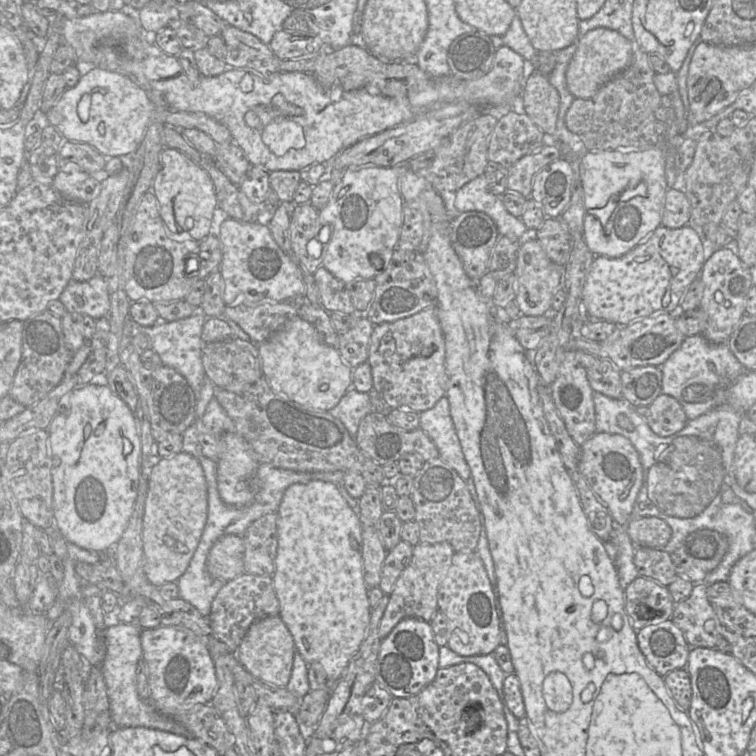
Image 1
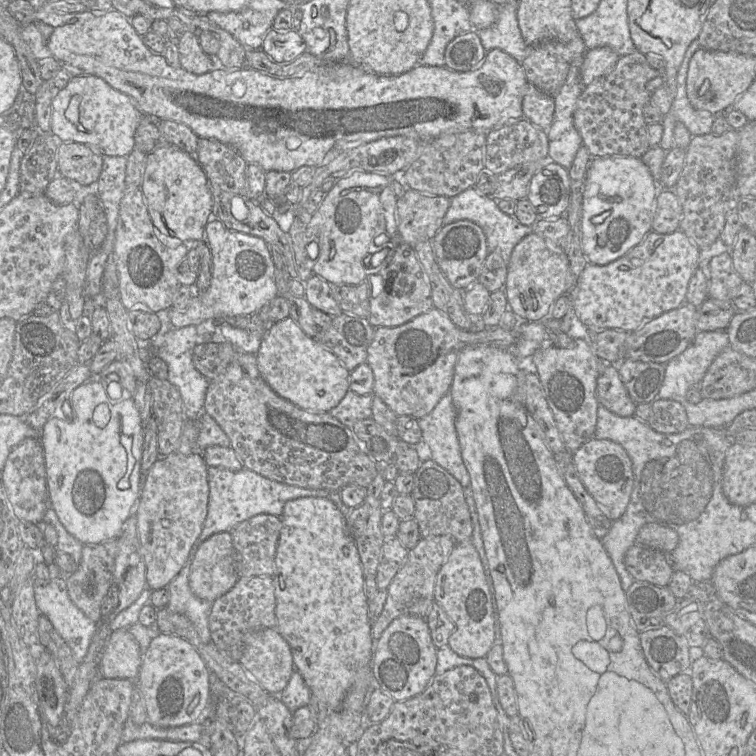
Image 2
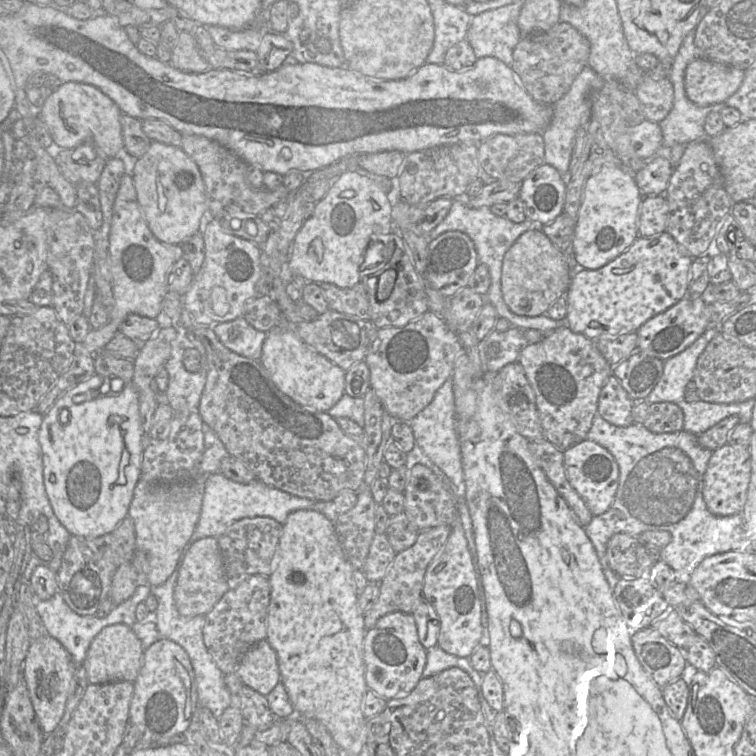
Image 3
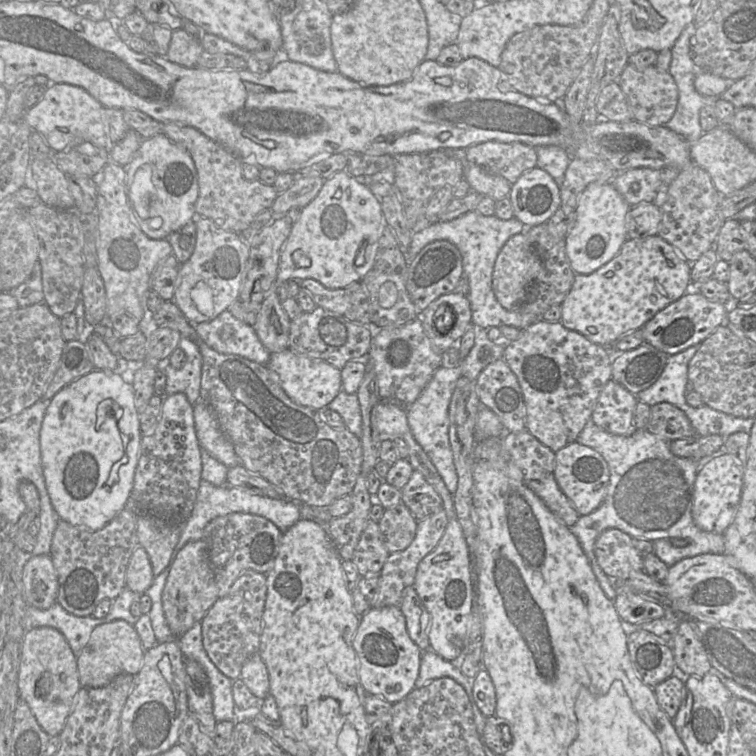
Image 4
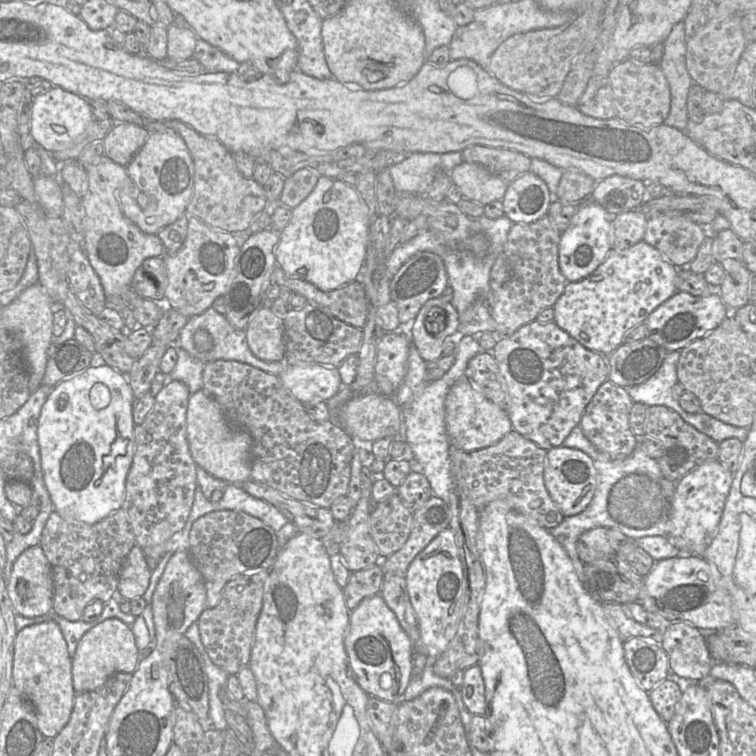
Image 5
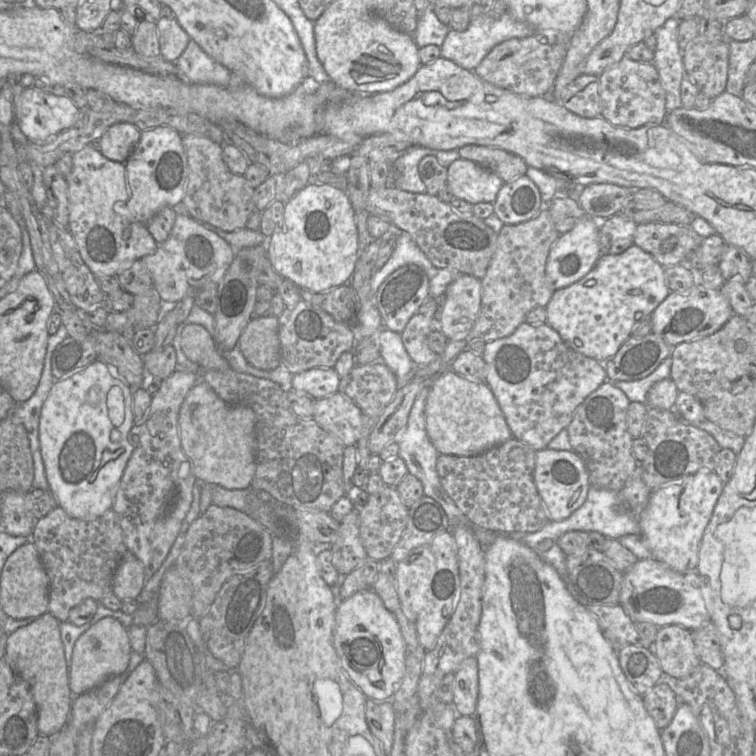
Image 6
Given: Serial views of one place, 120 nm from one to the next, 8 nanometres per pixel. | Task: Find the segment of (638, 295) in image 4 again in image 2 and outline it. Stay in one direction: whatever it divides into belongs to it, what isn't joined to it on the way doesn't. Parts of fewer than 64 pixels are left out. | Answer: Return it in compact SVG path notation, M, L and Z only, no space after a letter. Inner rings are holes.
M681 230L668 234L650 231L645 238L624 256L606 265L589 264L569 292L571 306L588 328L616 329L632 333L645 322L674 310L686 301L688 285L699 268L700 249Z

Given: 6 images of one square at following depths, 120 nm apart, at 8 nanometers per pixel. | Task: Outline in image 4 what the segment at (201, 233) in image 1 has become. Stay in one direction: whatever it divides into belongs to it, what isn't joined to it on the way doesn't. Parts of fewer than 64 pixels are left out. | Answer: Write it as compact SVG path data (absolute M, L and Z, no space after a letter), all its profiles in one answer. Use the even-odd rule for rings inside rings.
M161 132L142 140L130 162L123 167L132 218L149 238L164 239L192 219L199 187L194 161L185 148Z

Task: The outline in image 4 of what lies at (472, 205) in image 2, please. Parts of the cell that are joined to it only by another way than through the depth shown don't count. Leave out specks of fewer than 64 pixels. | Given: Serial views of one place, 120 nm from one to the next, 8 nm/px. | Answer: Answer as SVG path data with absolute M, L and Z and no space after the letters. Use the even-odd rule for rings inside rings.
M471 211L451 221L436 221L419 227L413 232L407 258L414 258L423 247L432 242L439 240L451 242L461 253L463 276L467 277L469 282L467 298L472 311L472 324L484 329L506 325L524 330L541 318L537 318L534 315L522 314L519 310L508 311L502 307L494 294L492 278L497 256L505 243L514 235L524 232L526 228L515 217L510 220L502 220L495 215L483 216L477 211Z

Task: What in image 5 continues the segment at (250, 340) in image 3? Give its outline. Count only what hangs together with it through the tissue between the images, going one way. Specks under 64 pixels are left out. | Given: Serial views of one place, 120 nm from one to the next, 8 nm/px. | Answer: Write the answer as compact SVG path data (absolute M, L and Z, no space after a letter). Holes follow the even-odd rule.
M211 307L206 309L201 314L194 315L188 318L187 323L180 330L177 344L193 357L201 360L204 365L205 363L214 360L234 360L241 363L249 364L264 372L273 374L278 377L286 365L284 361L267 362L257 358L249 349L245 330L235 329L233 326L231 326L231 324L228 322L223 314L220 314ZM200 328L207 330L213 337L213 347L210 351L200 351L194 345L193 335Z

